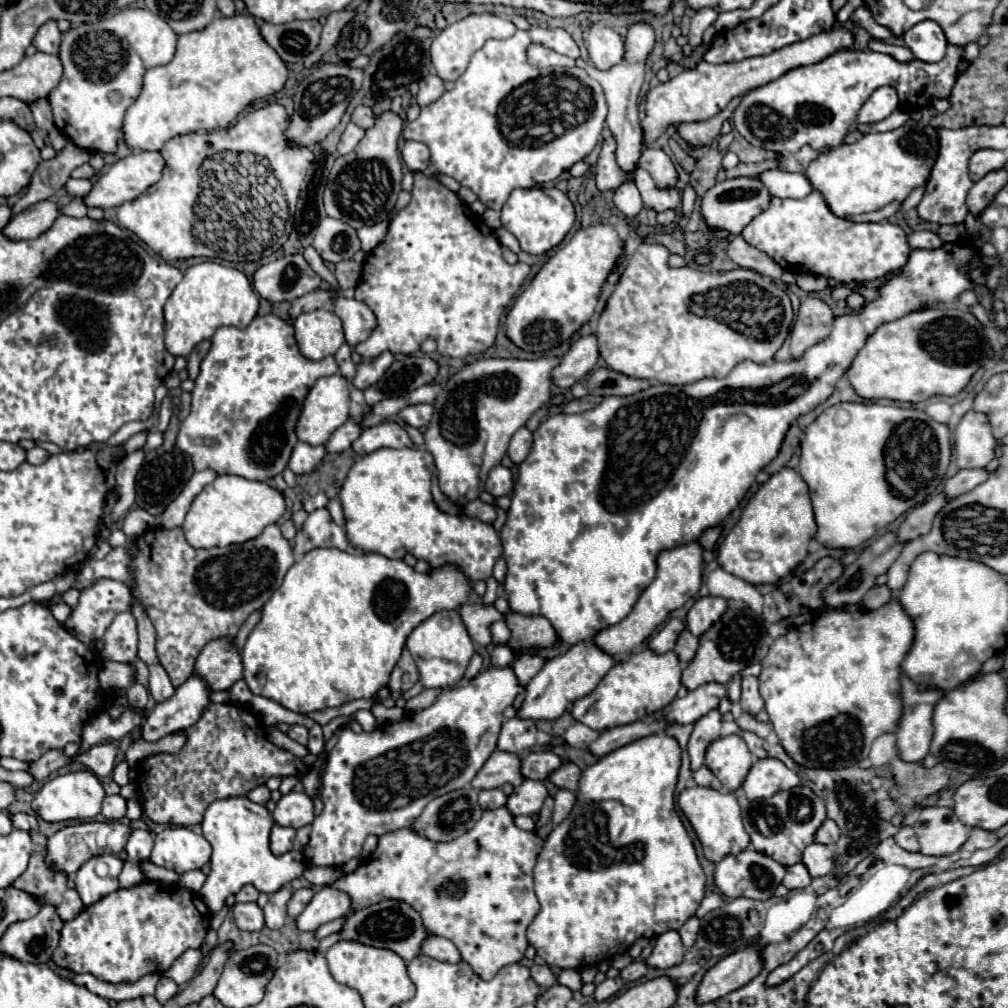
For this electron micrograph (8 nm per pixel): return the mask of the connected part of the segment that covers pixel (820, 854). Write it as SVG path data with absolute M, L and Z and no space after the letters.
M811 843L805 853L803 853L803 863L807 865L811 877L823 877L833 871L833 847L821 845L821 843Z

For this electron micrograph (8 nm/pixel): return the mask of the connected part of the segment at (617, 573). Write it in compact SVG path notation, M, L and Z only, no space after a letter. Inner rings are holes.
M967 239L955 241L955 243L943 243L937 249L913 249L911 255L909 255L907 265L899 273L893 273L889 277L889 281L883 283L877 289L877 297L873 301L865 303L865 307L859 313L849 313L849 315L835 317L833 331L827 337L827 341L819 341L819 345L813 345L811 349L807 349L807 353L803 353L803 357L799 357L799 359L773 361L773 363L765 363L765 365L759 365L759 363L753 363L753 361L743 361L725 379L701 379L701 381L695 381L691 385L661 385L661 383L657 383L657 385L651 385L649 391L645 389L645 391L639 391L639 393L635 393L631 397L605 397L591 411L583 411L583 413L575 413L575 415L557 413L557 415L547 417L539 425L539 429L533 433L533 449L531 449L527 459L517 469L517 481L515 481L513 497L511 497L511 507L507 511L507 521L505 521L503 529L501 529L503 557L507 561L507 579L505 579L503 587L505 587L505 593L507 593L511 611L523 613L523 615L543 615L543 617L547 617L551 621L551 625L555 627L559 639L565 641L565 643L571 643L571 645L575 645L579 641L593 639L605 627L619 623L633 609L633 605L637 603L639 595L651 585L651 581L655 577L655 569L657 569L655 567L657 555L663 549L673 549L677 545L685 545L685 543L697 541L699 535L705 529L719 525L739 505L739 501L745 497L747 489L755 481L757 473L767 463L771 463L775 459L775 455L779 453L779 447L783 443L783 437L785 437L789 425L797 417L813 411L819 403L823 403L825 399L831 397L831 393L835 391L835 383L847 373L847 369L849 369L853 357L857 355L857 351L865 345L867 337L881 323L895 321L895 319L899 319L899 317L903 317L903 315L907 315L911 311L919 311L923 303L927 303L927 305L955 303L957 297L963 291L969 291L969 289L977 287L969 279L969 273L961 271L965 265L971 263L971 259L977 253L979 251L975 249L975 245L969 243Z

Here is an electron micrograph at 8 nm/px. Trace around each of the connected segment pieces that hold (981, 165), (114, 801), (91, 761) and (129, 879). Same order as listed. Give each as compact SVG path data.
M981 149L975 151L969 159L969 175L971 181L979 181L981 177L985 177L991 171L1003 169L1007 165L1007 157L1003 151L997 149Z
M107 795L103 801L103 817L109 821L119 821L125 817L125 799L121 795Z
M111 743L111 745L105 745L105 747L91 747L87 753L77 757L77 761L83 763L87 769L91 769L95 775L105 777L113 771L117 745L119 743Z
M125 861L125 867L123 867L121 875L119 875L119 887L135 887L135 885L139 885L143 881L147 881L147 877L143 875L139 863Z

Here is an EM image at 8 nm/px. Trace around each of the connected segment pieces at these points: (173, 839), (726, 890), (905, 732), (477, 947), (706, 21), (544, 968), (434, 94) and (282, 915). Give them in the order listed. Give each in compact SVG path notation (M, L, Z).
M167 827L155 835L155 847L149 859L165 869L185 873L201 869L209 863L209 857L211 845L203 835L187 827Z
M747 849L741 855L729 855L715 867L715 885L725 897L749 897L749 899L759 899L767 901L773 897L773 891L781 885L785 867L773 861L771 857L757 853L755 849Z
M903 675L903 717L897 727L897 751L899 757L907 763L919 763L923 757L929 753L931 745L931 717L933 717L933 707L943 695L943 691L937 689L927 689L919 691L917 685Z
M499 807L499 809L491 809L491 811L483 811L481 819L475 823L473 829L469 829L467 833L463 833L463 837L457 837L455 841L449 841L449 843L435 843L435 841L429 841L427 837L423 835L417 835L413 833L411 827L403 827L403 829L397 829L397 831L391 831L391 833L385 833L379 837L379 845L375 849L375 853L365 861L361 863L353 873L347 873L343 877L339 877L333 887L335 889L341 889L345 893L349 893L351 897L351 907L353 909L363 909L363 907L369 907L369 905L375 905L379 901L385 901L385 899L399 899L399 901L405 901L409 903L417 913L421 913L423 917L423 925L425 929L431 933L431 935L441 935L441 937L447 937L451 939L457 949L461 951L461 957L465 963L469 963L473 967L473 971L481 977L481 979L491 979L495 977L495 973L505 967L505 965L511 965L511 963L519 963L523 957L525 957L525 949L527 949L527 937L525 937L525 931L529 927L529 923L533 921L535 913L539 911L539 903L537 903L537 897L533 893L533 867L537 863L537 855L543 847L543 839L537 837L533 831L523 831L519 829L515 823L513 823L513 815L507 807Z
M703 9L695 12L695 15L691 19L689 32L687 34L688 44L692 46L698 46L702 43L703 31L713 25L717 19L717 13L713 9Z
M533 965L533 967L531 967L531 975L533 975L533 979L535 979L543 989L549 989L549 987L553 985L553 981L555 981L555 975L553 975L553 971L551 971L549 965Z
M427 75L423 77L423 81L419 81L419 93L417 93L417 103L419 107L425 107L429 103L433 103L435 99L439 99L443 95L445 87L441 77L437 75Z
M287 887L279 889L277 893L269 897L267 905L263 907L265 925L269 929L281 929L287 923L287 901L289 899L291 899L291 891Z

